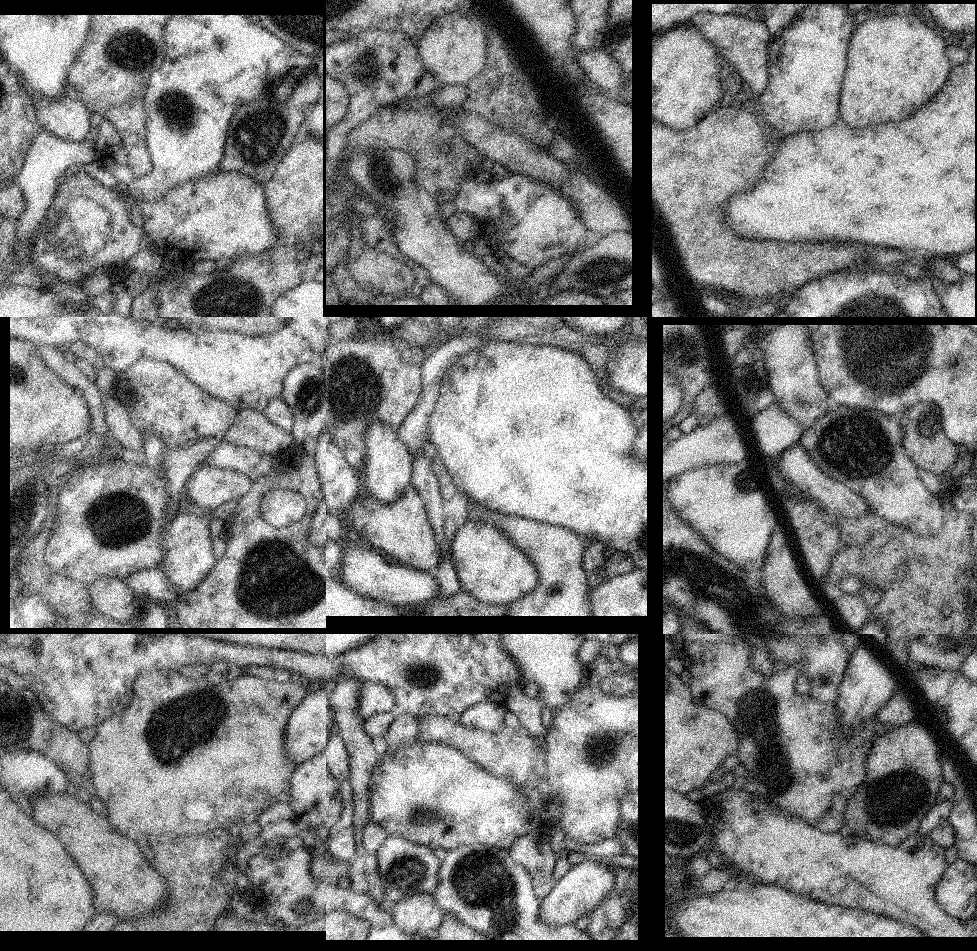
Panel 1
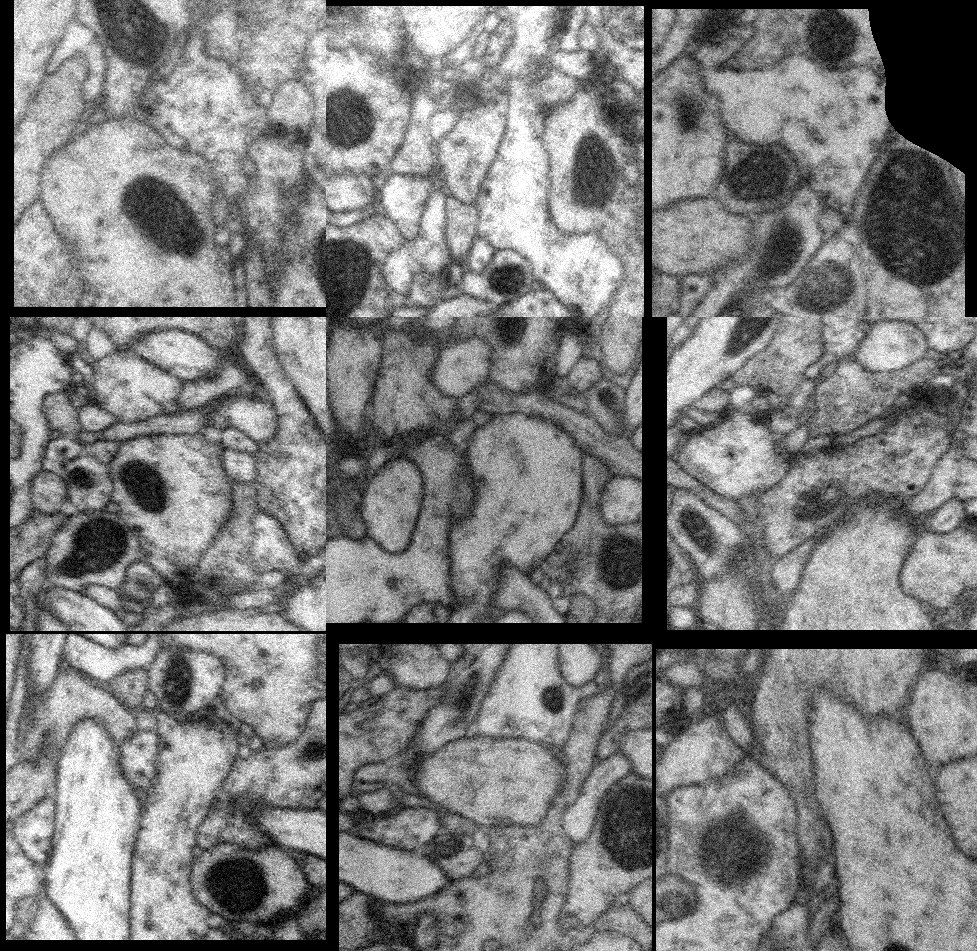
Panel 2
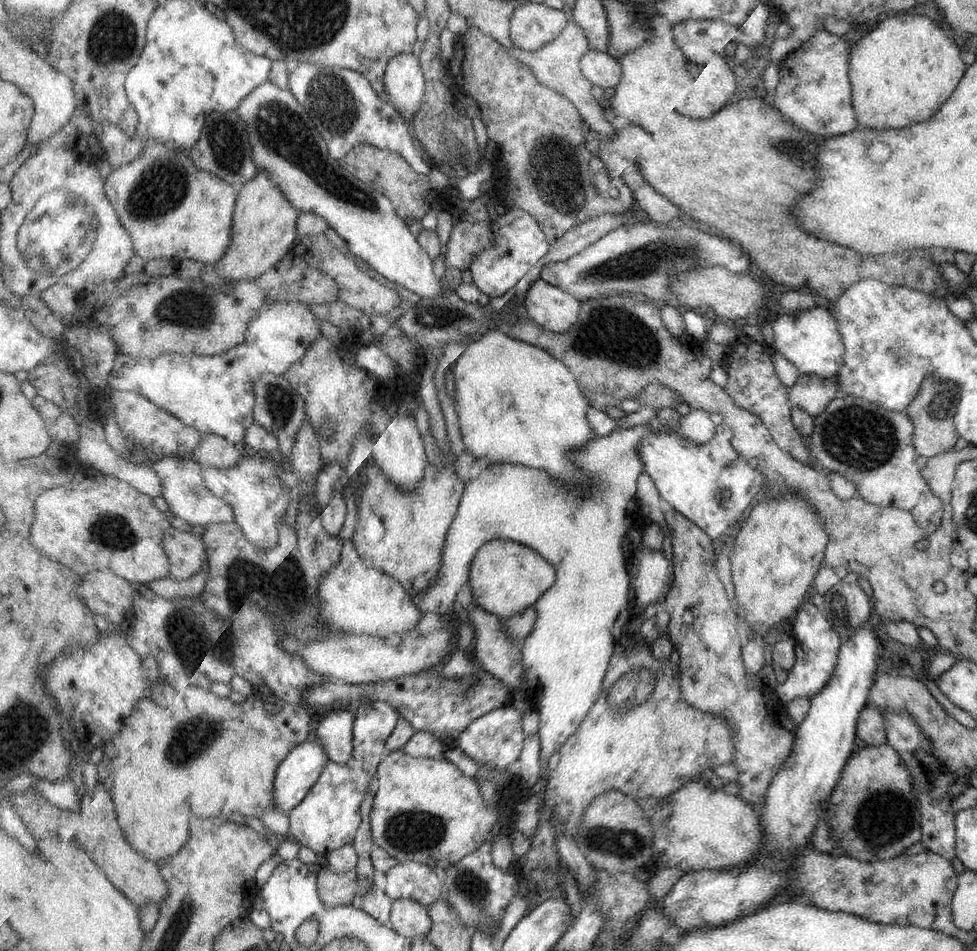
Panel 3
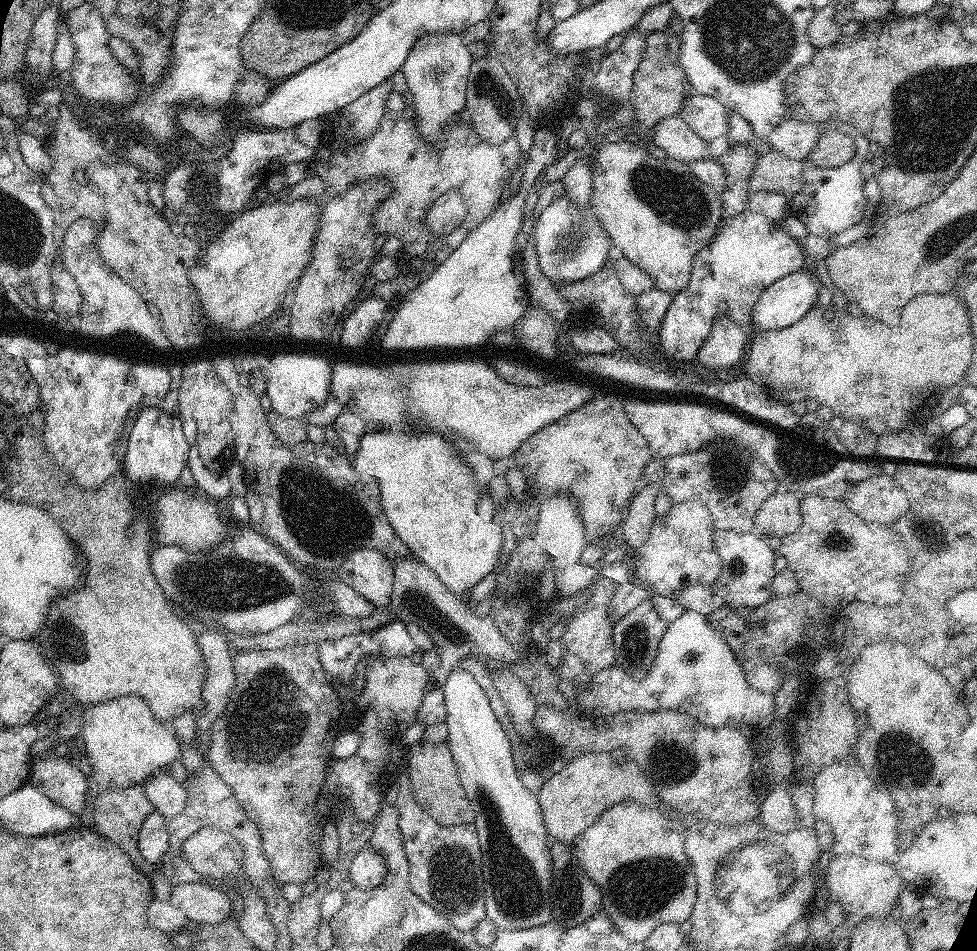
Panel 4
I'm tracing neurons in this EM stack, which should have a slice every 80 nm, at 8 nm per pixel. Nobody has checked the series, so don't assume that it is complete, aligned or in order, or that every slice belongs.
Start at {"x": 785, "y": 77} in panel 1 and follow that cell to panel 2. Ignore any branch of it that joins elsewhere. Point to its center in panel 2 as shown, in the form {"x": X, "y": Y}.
{"x": 968, "y": 710}

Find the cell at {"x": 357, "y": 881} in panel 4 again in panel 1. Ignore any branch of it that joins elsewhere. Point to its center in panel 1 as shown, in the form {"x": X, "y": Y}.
{"x": 455, "y": 45}

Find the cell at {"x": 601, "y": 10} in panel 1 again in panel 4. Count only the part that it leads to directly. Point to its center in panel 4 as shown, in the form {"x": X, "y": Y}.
{"x": 153, "y": 843}

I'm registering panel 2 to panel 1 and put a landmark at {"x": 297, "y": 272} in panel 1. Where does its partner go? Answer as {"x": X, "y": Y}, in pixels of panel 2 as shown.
{"x": 634, "y": 251}

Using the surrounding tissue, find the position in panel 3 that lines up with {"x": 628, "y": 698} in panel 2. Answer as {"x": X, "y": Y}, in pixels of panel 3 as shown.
{"x": 746, "y": 401}

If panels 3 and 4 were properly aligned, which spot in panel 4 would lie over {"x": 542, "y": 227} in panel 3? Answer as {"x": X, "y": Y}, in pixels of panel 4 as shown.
{"x": 315, "y": 666}

